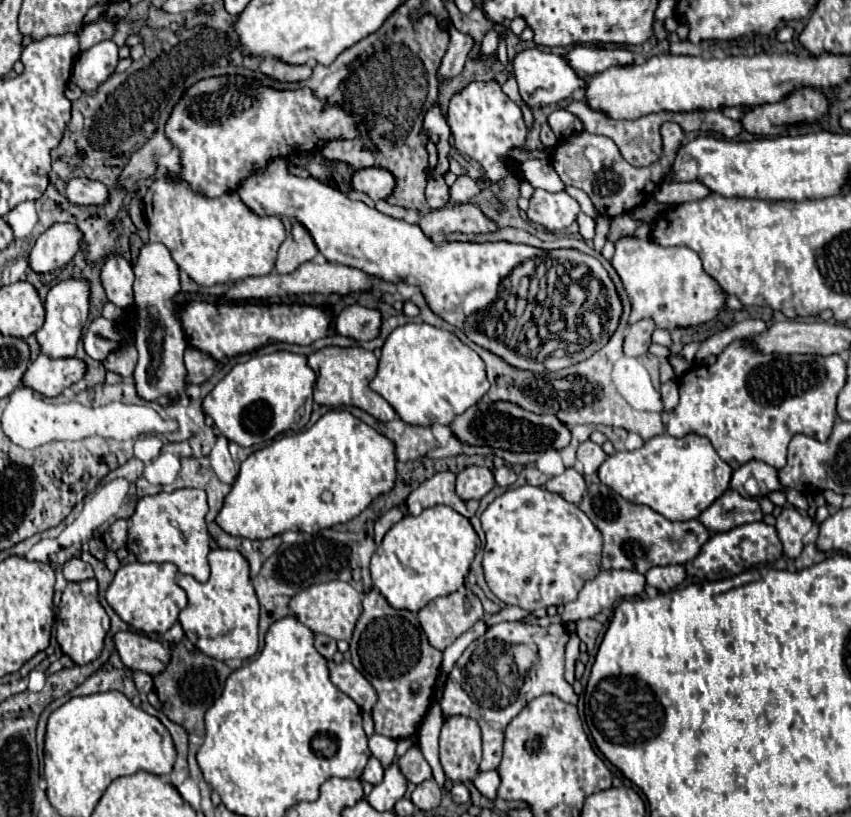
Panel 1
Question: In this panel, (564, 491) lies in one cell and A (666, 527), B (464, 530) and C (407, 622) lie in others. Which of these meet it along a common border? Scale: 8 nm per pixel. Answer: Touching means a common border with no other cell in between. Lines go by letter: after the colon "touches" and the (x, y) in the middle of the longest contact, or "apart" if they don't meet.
A: touches (582, 496)
B: apart
C: apart

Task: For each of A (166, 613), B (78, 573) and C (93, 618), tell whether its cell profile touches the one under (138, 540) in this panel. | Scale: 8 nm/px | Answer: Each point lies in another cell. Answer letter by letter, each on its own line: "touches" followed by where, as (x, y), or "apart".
A: touches (160, 563)
B: apart
C: apart

